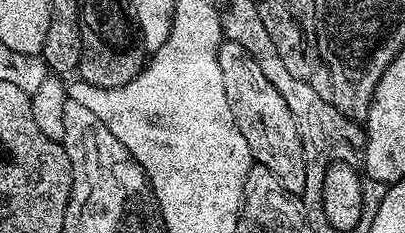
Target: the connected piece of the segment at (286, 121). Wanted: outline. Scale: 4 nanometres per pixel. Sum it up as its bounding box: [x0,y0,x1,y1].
[218,39,306,194]

